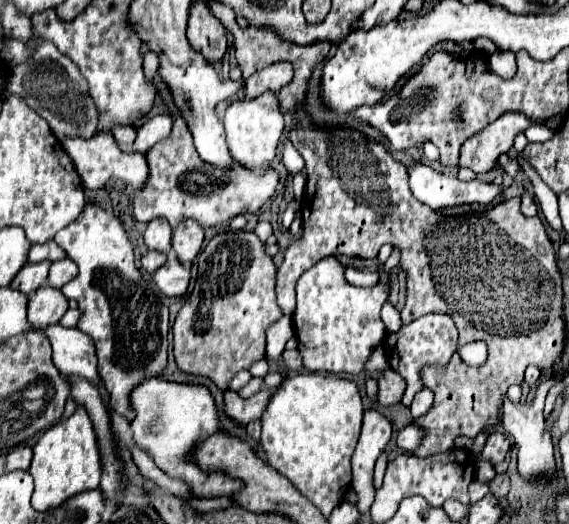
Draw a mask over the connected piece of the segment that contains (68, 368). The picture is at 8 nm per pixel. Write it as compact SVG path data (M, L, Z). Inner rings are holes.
M60 324L49 326L44 333L51 343L52 360L58 366L60 374L74 374L94 382L100 388L104 402L108 404L108 394L98 380L96 350L90 336L86 336L78 328L65 328Z

